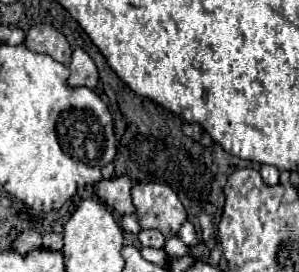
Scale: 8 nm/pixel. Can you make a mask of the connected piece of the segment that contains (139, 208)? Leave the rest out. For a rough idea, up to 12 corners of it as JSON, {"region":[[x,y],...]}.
{"region":[[165,183],[131,189],[141,229],[175,237],[185,207]]}

